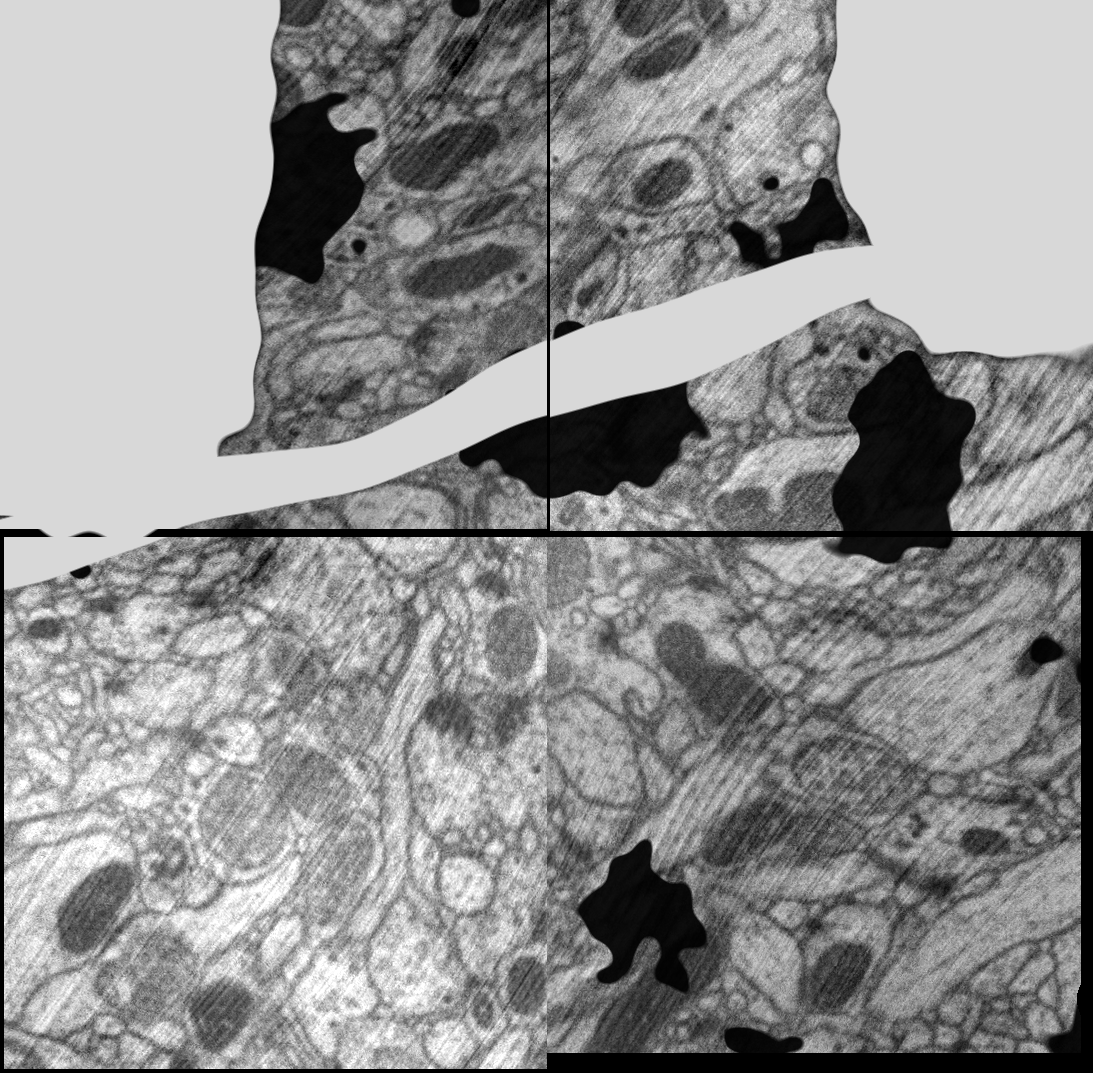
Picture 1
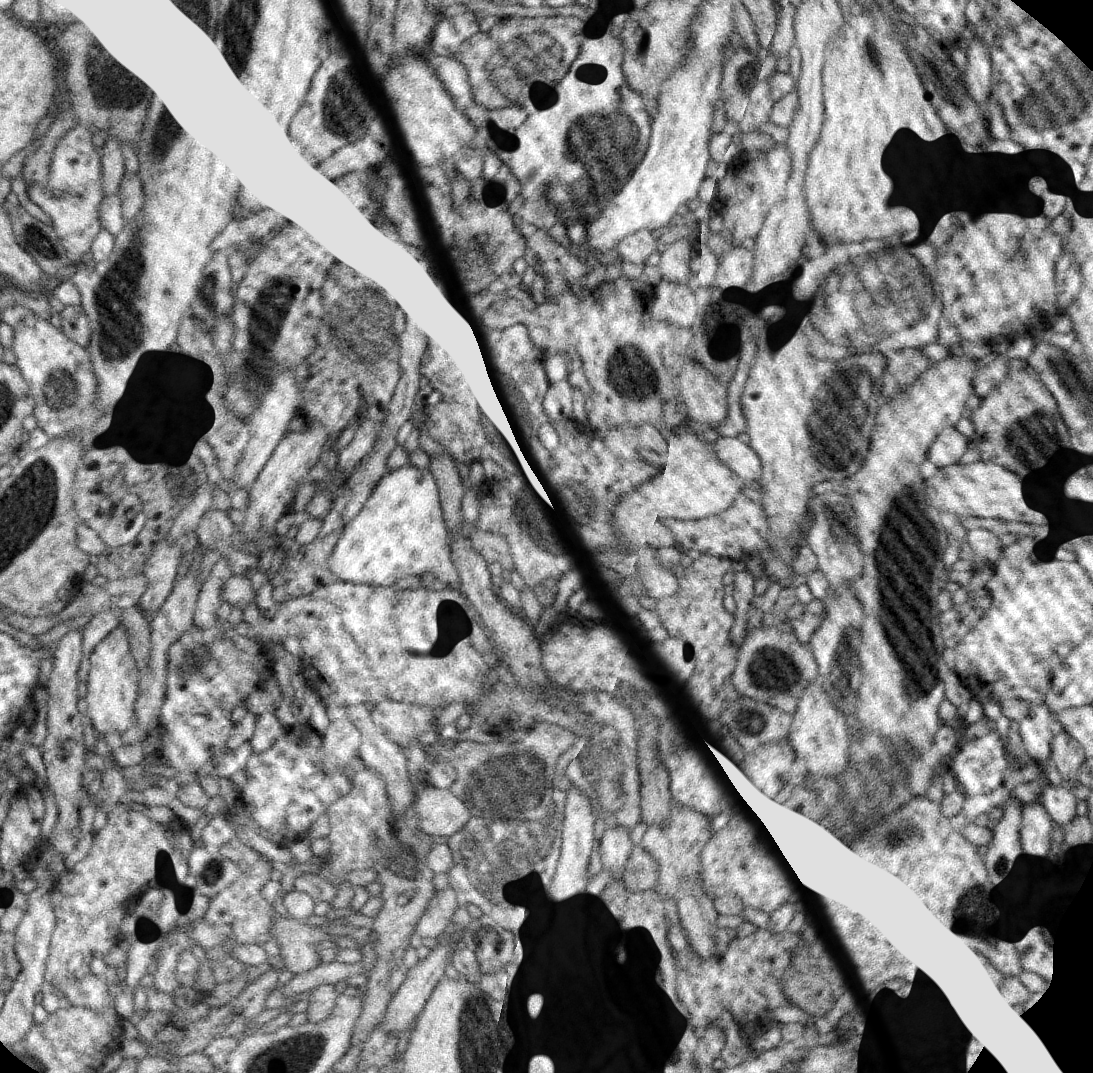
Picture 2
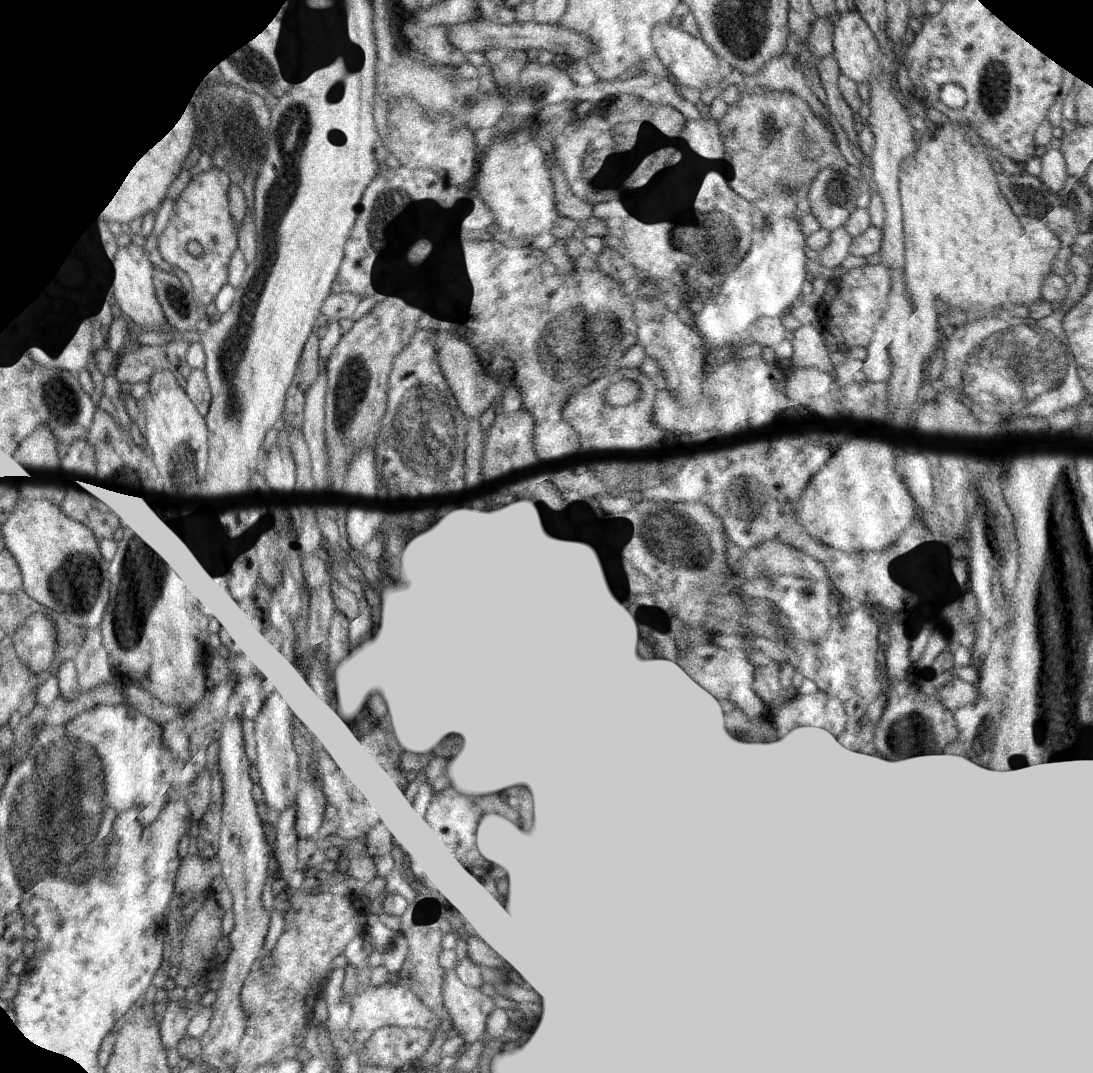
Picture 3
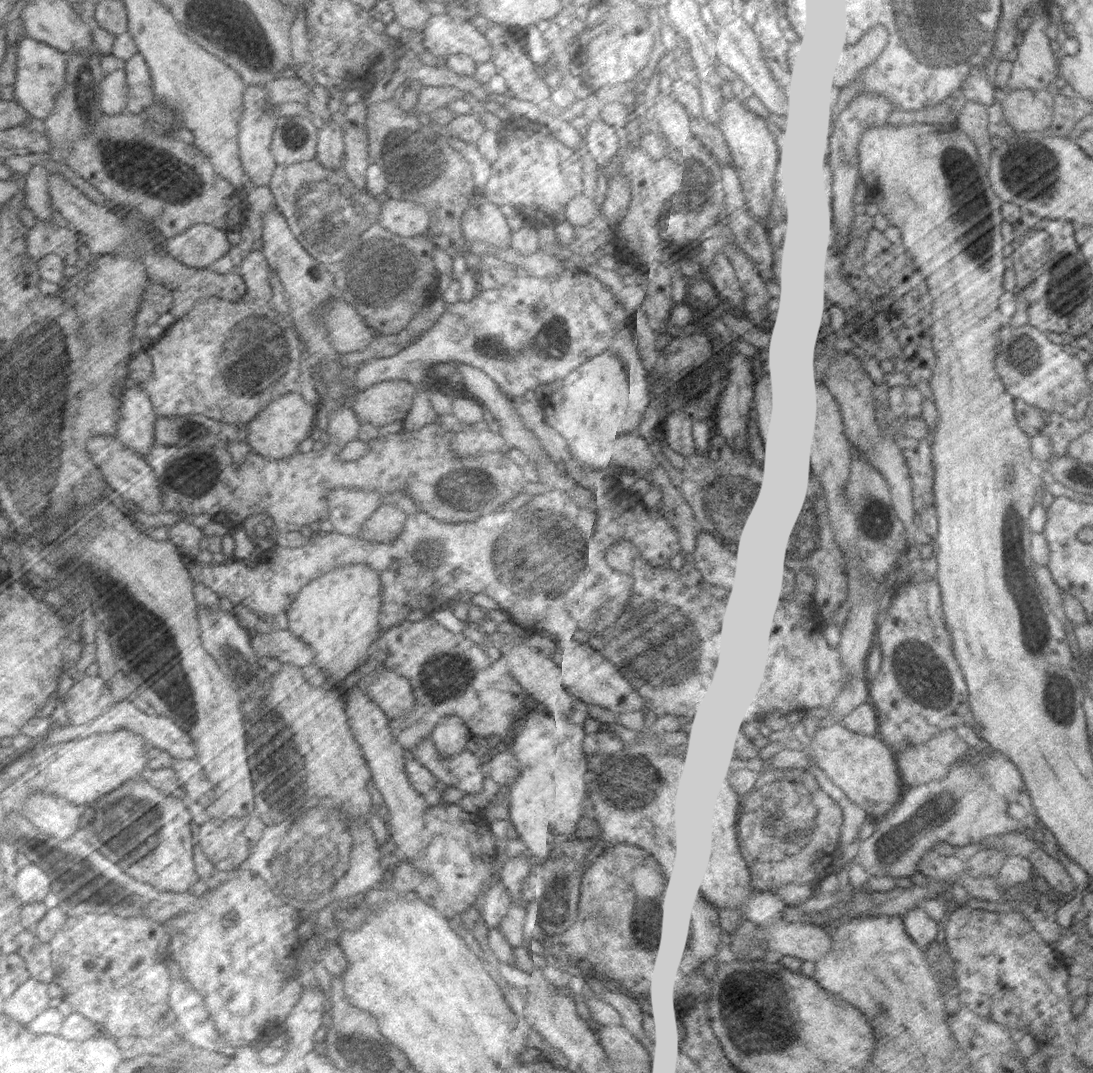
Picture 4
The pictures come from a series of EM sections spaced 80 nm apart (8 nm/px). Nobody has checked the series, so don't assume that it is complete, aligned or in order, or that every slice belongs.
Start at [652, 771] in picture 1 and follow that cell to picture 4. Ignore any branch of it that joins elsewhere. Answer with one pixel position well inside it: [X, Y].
[283, 645]

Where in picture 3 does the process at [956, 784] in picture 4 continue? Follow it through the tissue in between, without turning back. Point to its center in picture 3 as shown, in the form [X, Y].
[537, 88]

